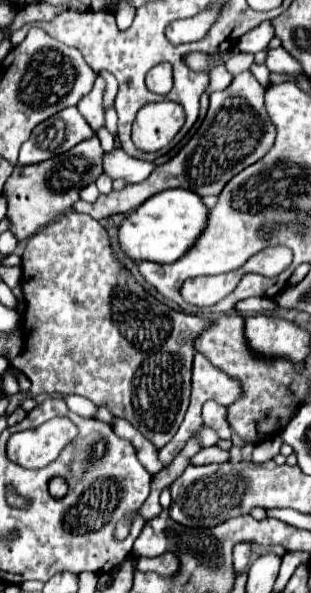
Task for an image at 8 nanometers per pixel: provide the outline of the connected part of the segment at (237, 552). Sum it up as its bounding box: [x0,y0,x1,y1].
[234,542,250,572]

